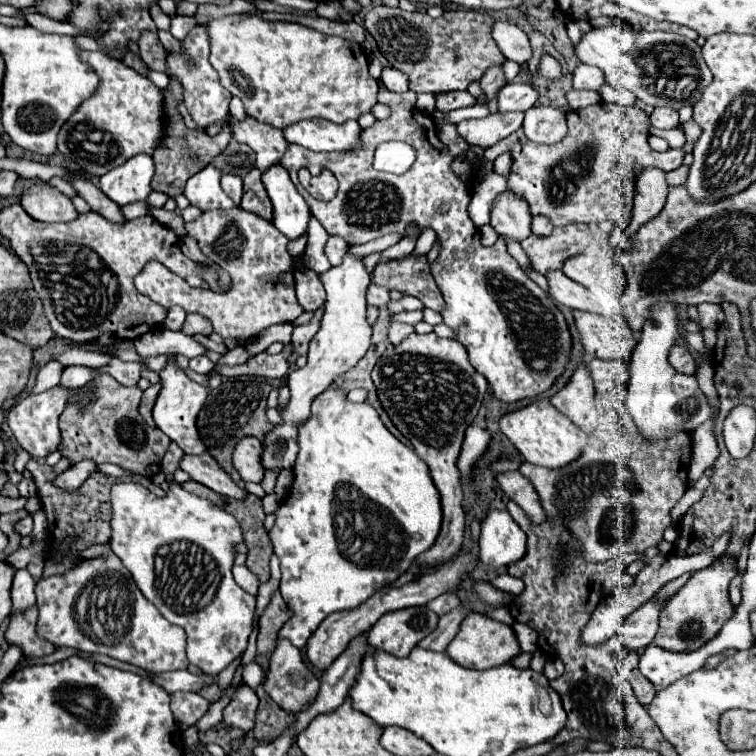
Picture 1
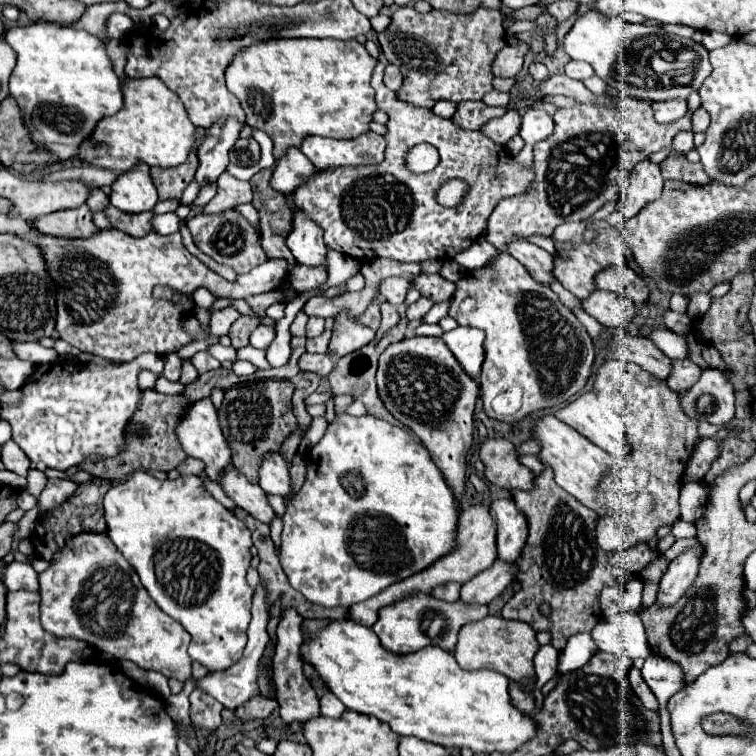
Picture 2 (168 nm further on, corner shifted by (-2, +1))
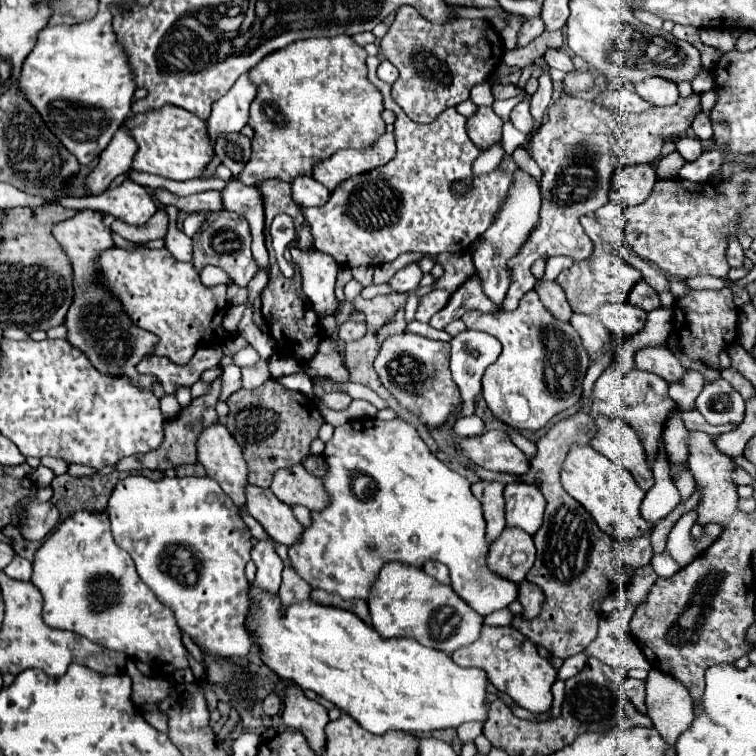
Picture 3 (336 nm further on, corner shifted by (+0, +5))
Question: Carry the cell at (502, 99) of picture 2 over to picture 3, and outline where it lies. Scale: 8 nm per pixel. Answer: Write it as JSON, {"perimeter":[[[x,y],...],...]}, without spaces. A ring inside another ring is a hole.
{"perimeter":[[[484,82],[484,84],[474,86],[474,90],[472,90],[472,94],[470,94],[470,100],[472,100],[476,106],[492,106],[492,104],[494,104],[494,96],[492,96],[490,84]]]}

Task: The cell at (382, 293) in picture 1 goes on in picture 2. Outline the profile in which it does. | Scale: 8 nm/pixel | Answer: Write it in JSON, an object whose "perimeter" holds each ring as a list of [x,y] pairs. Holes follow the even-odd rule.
{"perimeter":[[[388,278],[380,286],[380,294],[390,304],[402,304],[410,288],[412,288],[412,278]]]}

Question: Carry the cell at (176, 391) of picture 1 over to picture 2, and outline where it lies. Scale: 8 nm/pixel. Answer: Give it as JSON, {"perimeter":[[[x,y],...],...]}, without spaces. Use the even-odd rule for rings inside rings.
{"perimeter":[[[210,398],[206,400],[198,400],[194,402],[188,412],[184,414],[184,418],[180,420],[178,424],[178,438],[180,438],[180,444],[184,448],[184,452],[192,458],[200,458],[204,464],[206,464],[206,474],[210,480],[218,482],[220,474],[232,464],[232,452],[230,452],[230,446],[222,434],[222,428],[220,428],[220,422],[218,422],[218,414],[216,414],[216,408],[212,406]]]}

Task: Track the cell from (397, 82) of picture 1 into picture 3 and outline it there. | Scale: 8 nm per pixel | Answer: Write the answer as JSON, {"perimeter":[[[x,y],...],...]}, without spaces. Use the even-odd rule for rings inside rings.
{"perimeter":[[[382,60],[380,66],[378,66],[378,78],[384,80],[384,82],[388,82],[388,84],[392,84],[398,78],[396,66],[392,62],[388,62],[388,60]]]}

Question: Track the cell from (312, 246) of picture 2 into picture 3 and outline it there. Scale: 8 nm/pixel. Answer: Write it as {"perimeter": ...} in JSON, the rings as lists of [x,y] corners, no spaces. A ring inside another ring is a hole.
{"perimeter":[[[290,246],[294,264],[300,268],[304,278],[304,294],[312,302],[316,314],[334,314],[340,310],[340,302],[334,296],[334,284],[338,276],[338,262],[316,248],[300,250]]]}

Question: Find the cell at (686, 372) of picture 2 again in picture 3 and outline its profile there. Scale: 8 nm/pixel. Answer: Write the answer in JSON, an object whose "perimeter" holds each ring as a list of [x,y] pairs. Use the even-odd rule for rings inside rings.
{"perimeter":[[[686,370],[682,382],[674,382],[670,384],[670,398],[674,402],[678,402],[678,406],[682,410],[692,410],[694,408],[694,400],[698,398],[702,386],[704,386],[704,376],[698,370]]]}

